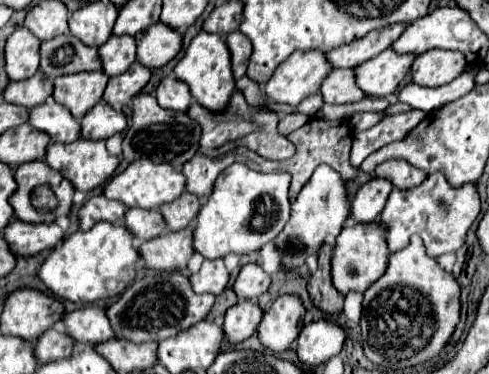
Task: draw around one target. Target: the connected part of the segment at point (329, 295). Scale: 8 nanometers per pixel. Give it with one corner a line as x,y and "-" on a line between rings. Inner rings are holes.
323,245
319,249
319,269
311,275
311,281
307,285
311,303
325,315
337,315
343,311
343,295
339,295
331,283
331,253
333,247
329,245

